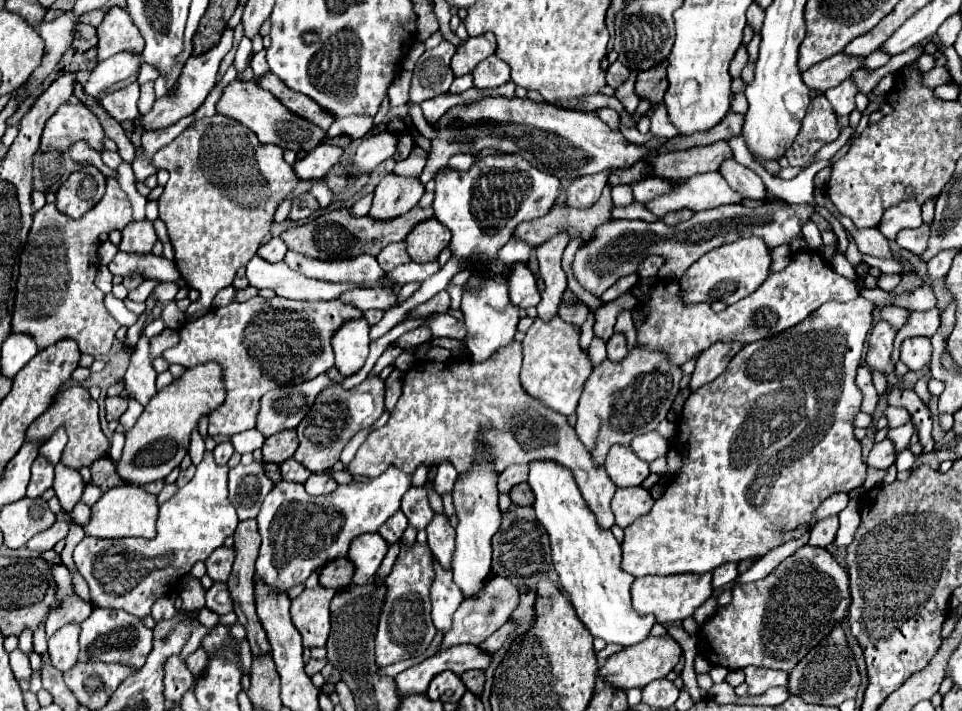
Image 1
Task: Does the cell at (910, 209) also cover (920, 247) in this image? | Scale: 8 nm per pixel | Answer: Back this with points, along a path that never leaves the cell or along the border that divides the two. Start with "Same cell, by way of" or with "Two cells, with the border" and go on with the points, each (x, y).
Two cells, with the border (894, 241), (896, 235), (901, 230), (904, 230), (905, 228), (919, 228), (919, 226), (922, 226), (924, 223)

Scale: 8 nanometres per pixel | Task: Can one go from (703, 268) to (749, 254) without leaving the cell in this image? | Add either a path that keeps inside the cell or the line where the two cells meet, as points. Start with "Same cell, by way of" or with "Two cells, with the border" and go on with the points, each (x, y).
Same cell, by way of (729, 275)

